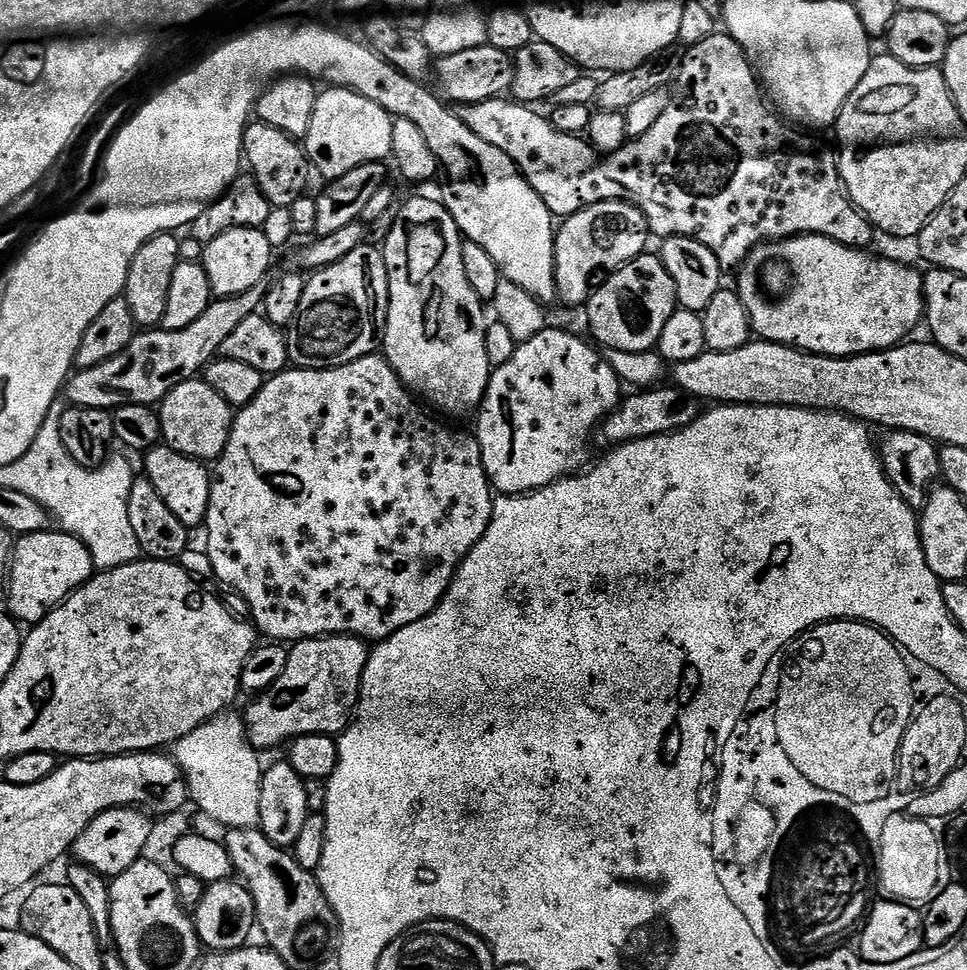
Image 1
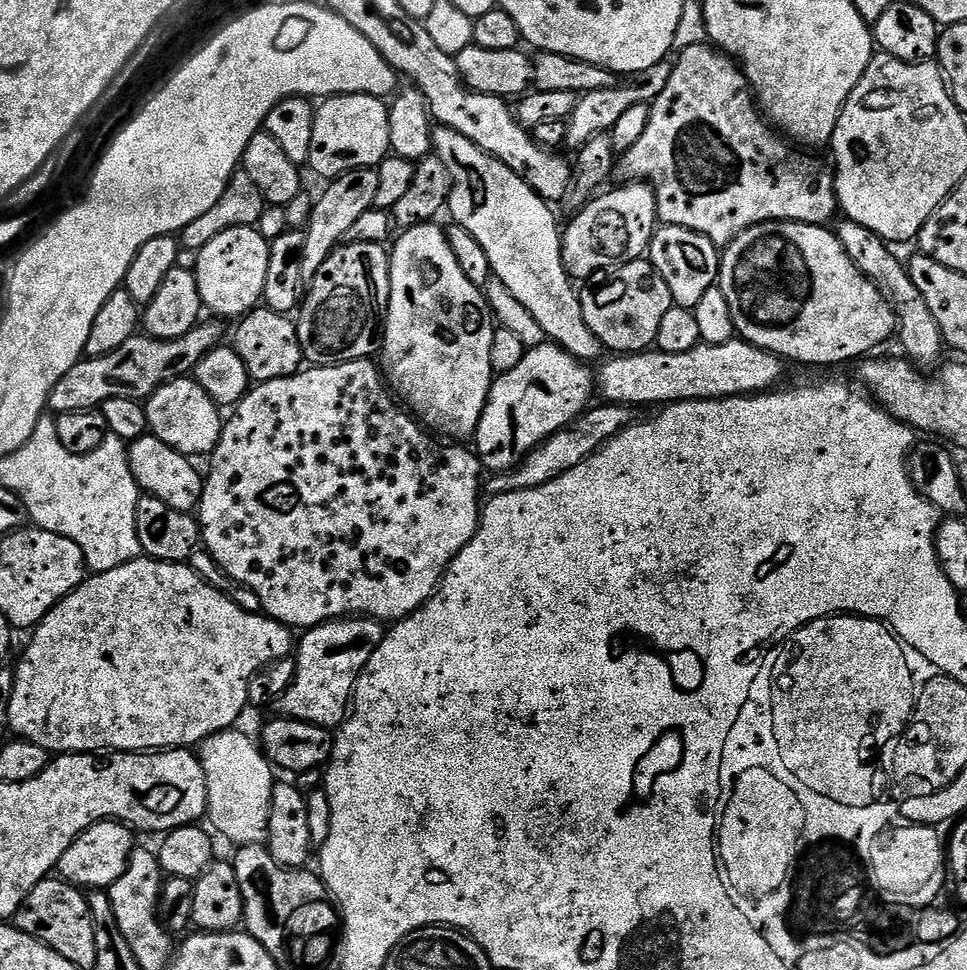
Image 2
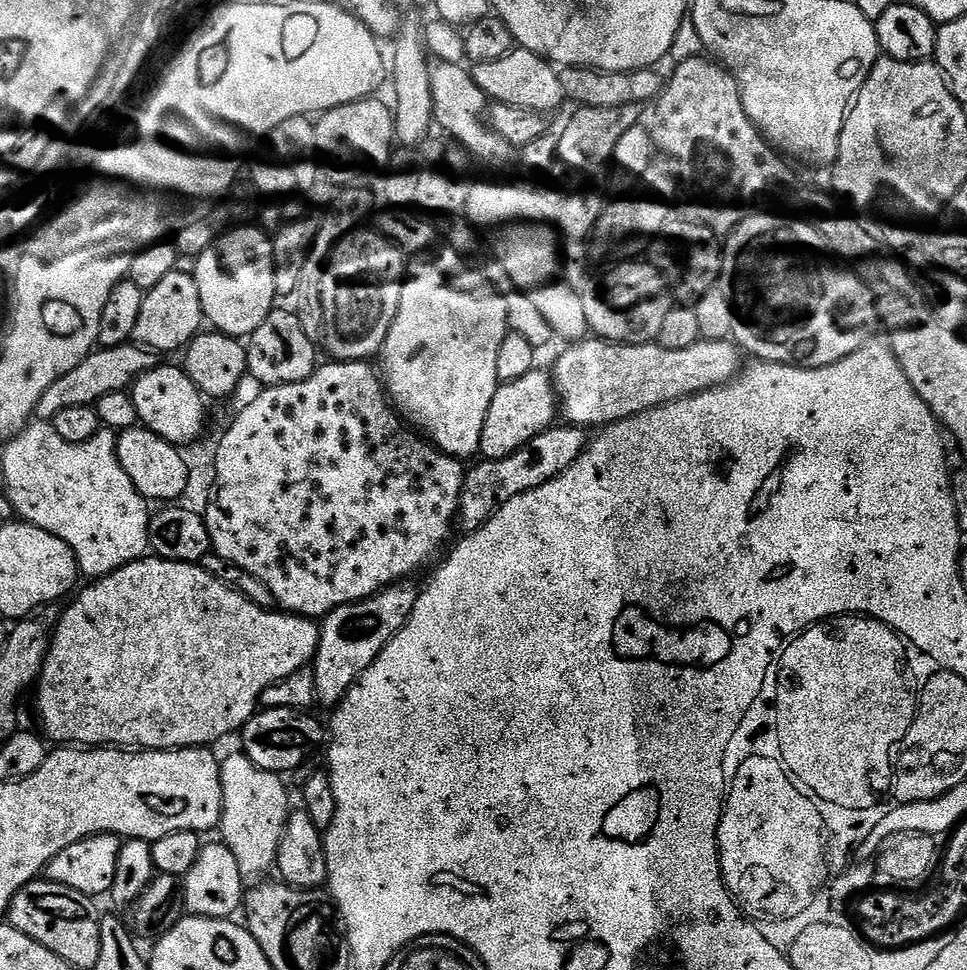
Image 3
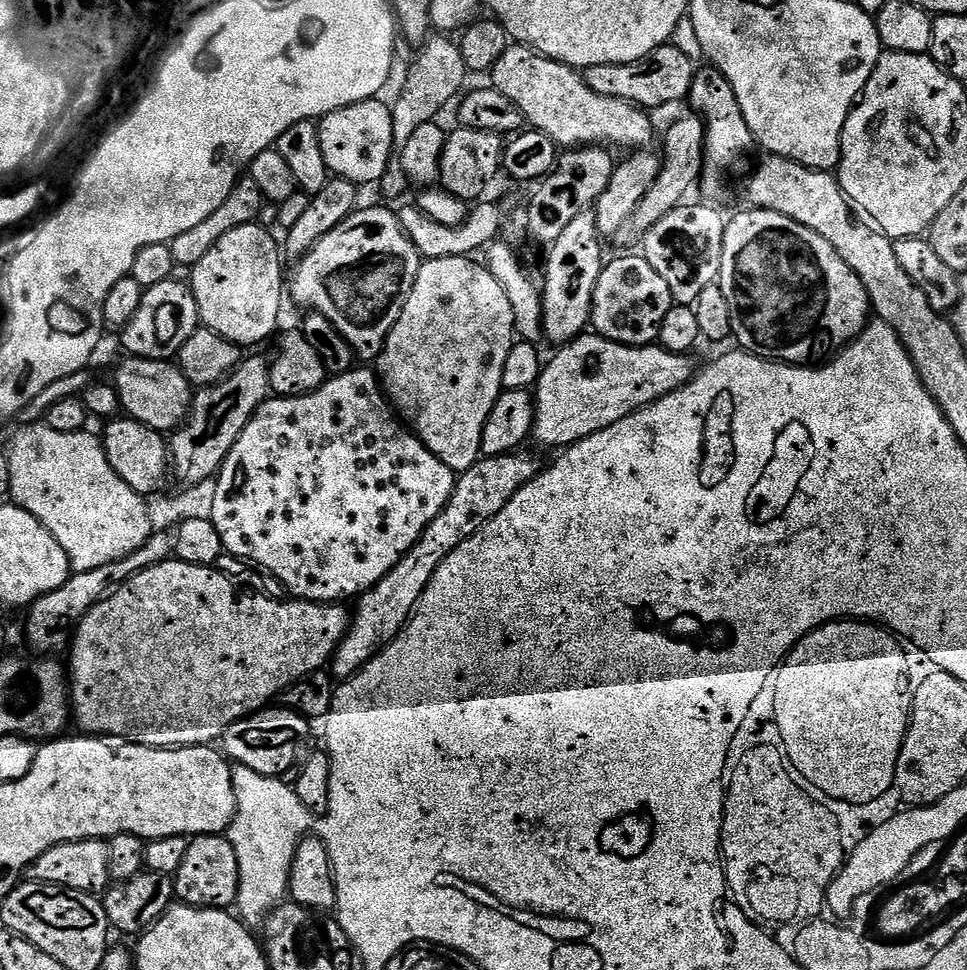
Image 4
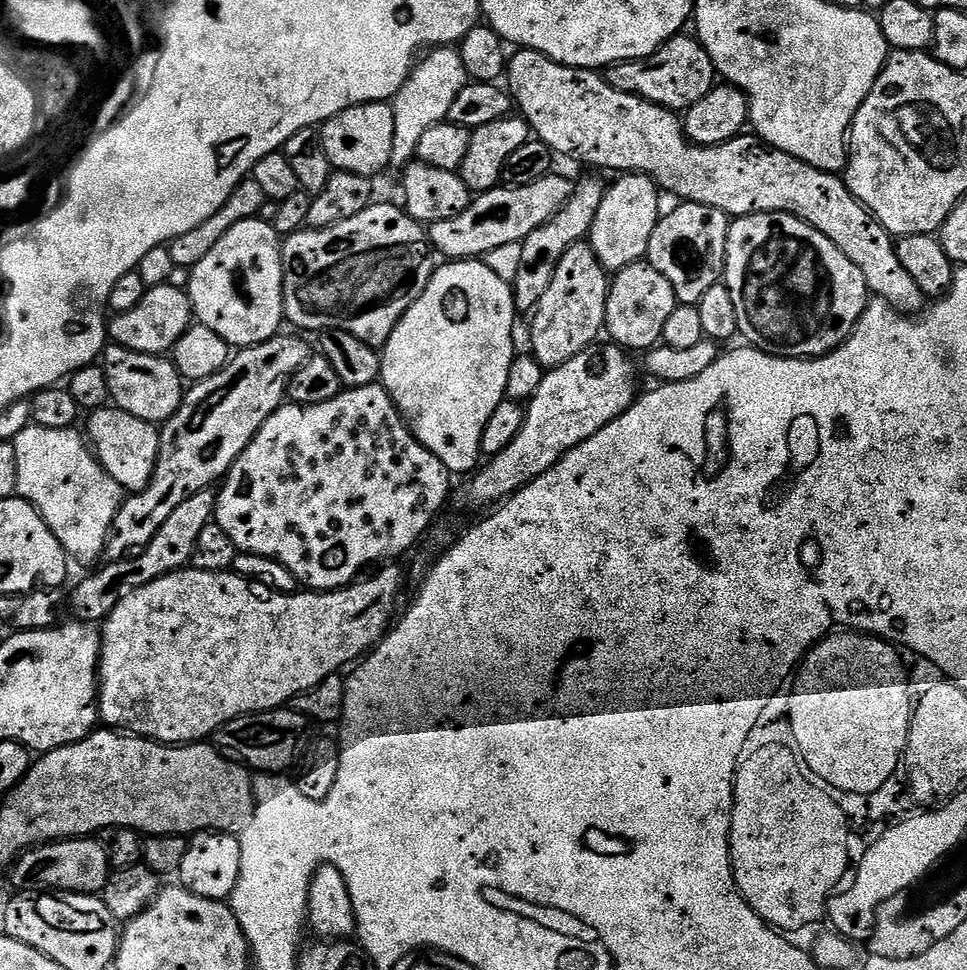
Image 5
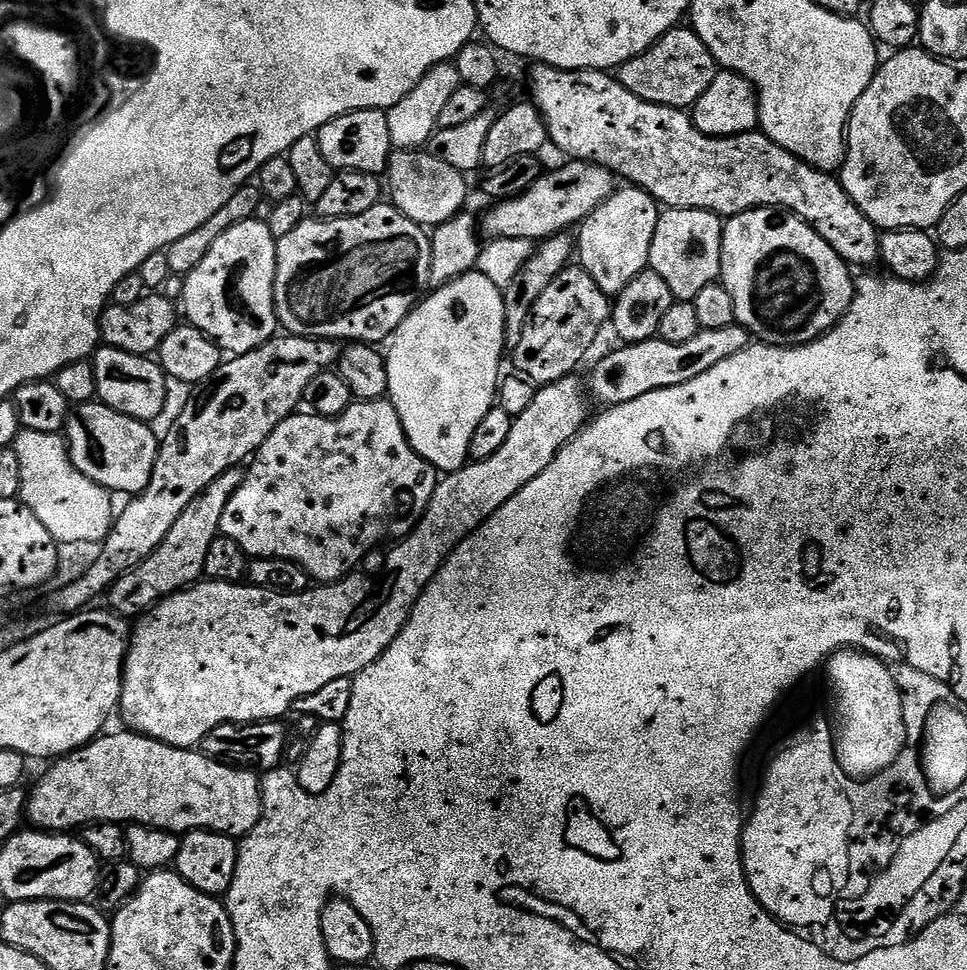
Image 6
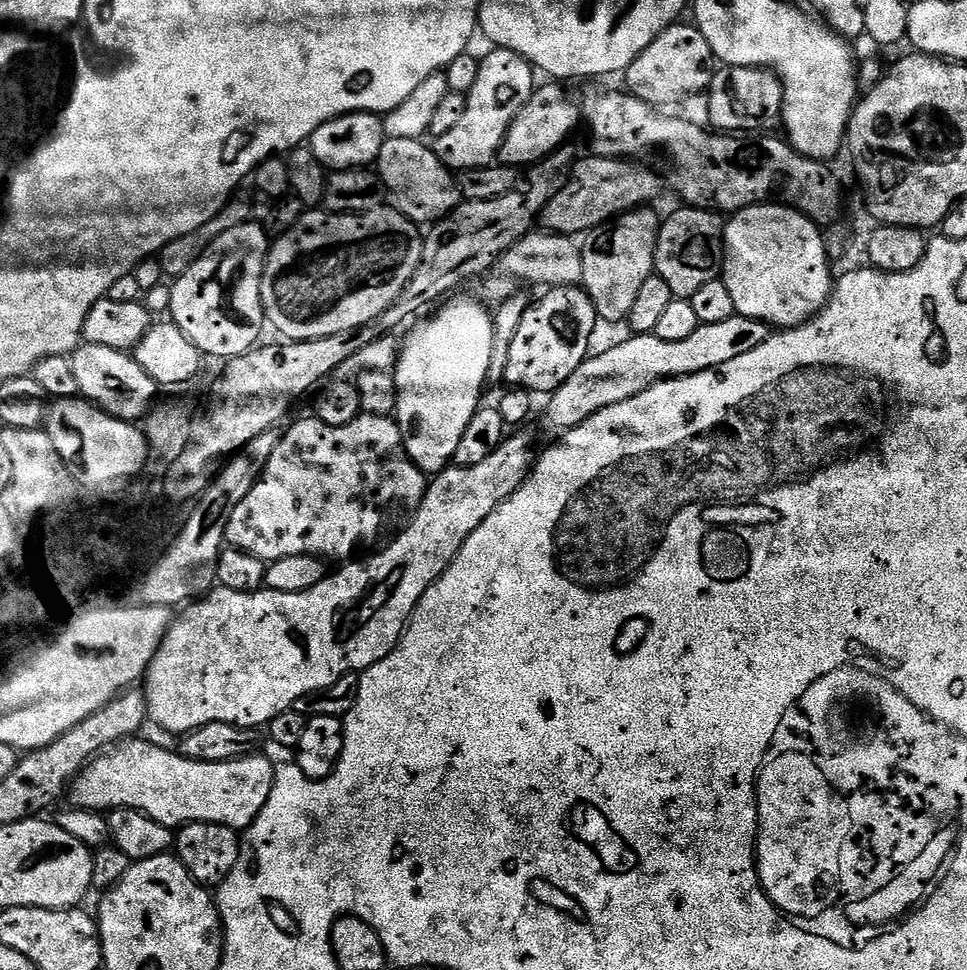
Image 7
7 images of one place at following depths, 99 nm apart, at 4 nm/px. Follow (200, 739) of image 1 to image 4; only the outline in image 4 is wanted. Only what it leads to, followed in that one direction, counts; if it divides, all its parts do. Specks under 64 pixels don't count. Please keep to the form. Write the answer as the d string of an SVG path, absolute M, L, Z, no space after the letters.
M243 766L233 767L236 790L236 816L226 835L238 854L240 889L234 905L239 919L263 921L289 895L292 863L296 851L314 820L313 813L302 806L295 787L283 779L263 776Z

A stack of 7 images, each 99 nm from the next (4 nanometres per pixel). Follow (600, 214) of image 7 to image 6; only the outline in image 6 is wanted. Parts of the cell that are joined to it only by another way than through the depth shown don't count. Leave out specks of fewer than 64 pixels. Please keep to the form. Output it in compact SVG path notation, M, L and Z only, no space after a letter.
M584 160L564 162L561 168L545 171L534 186L512 200L502 200L491 205L492 209L482 216L482 228L492 238L514 238L539 242L569 231L568 227L583 224L584 219L602 202L612 197L618 187L617 177L608 168L587 164Z

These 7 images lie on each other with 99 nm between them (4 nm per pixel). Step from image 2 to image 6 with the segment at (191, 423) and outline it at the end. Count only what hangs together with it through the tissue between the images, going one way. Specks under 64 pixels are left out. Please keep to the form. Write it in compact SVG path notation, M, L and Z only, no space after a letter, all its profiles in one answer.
M100 346L91 357L90 363L99 403L110 406L130 418L145 422L152 422L152 419L163 410L164 403L168 400L170 380L155 359L135 356L126 350Z

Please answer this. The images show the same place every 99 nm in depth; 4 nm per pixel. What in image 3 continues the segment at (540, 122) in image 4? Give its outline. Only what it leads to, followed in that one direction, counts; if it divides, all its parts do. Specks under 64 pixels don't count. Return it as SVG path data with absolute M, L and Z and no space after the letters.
M519 46L513 47L511 52L502 54L502 58L472 64L470 71L474 82L478 82L478 86L492 102L510 102L510 106L522 106L551 114L560 103L565 103L566 100L564 87L560 81L560 72L543 56Z

